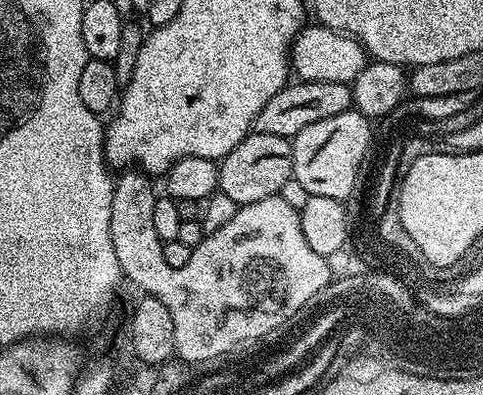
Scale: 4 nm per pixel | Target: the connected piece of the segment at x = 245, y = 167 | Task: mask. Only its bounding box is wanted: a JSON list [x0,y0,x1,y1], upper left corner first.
[218,131,292,207]

